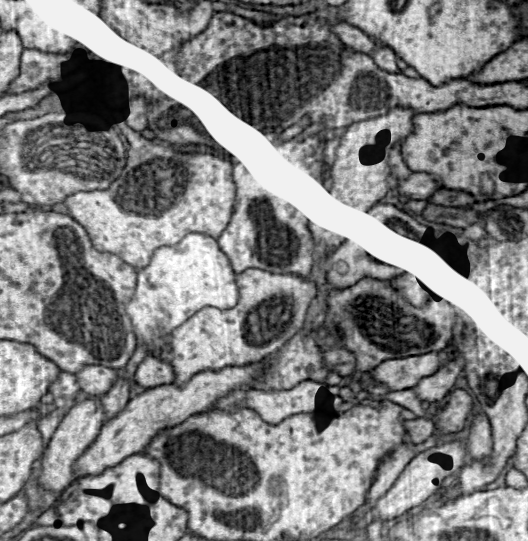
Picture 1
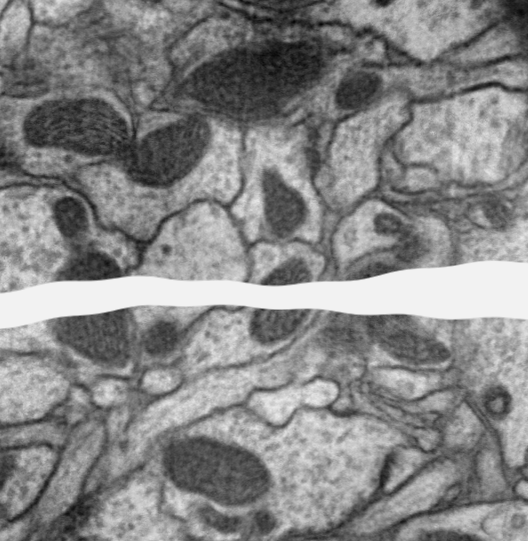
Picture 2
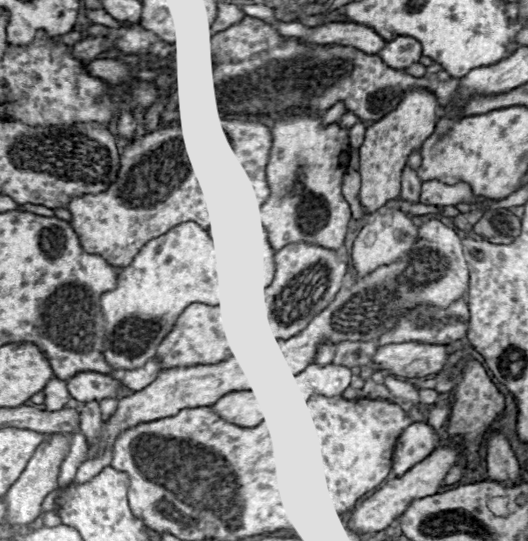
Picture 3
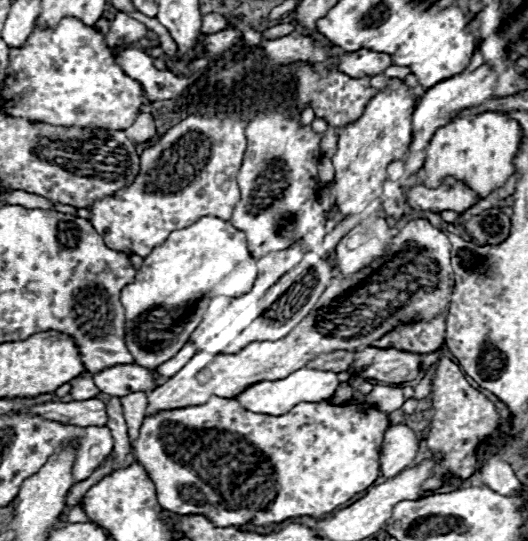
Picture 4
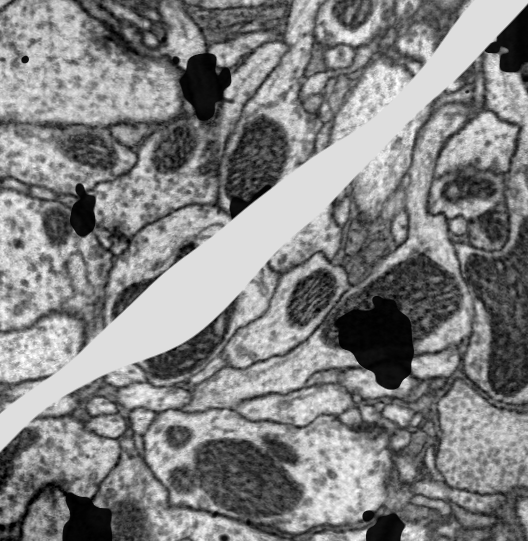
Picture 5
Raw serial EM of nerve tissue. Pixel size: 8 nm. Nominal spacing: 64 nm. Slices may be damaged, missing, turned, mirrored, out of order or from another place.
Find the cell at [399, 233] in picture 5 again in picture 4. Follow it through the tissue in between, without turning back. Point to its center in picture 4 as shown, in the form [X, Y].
[393, 198]

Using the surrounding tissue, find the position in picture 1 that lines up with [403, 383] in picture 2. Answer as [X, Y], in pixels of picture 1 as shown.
[392, 375]

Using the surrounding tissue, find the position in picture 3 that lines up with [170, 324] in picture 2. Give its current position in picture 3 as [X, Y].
[145, 322]

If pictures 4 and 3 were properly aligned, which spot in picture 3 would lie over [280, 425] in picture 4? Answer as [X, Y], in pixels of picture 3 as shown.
[253, 434]

